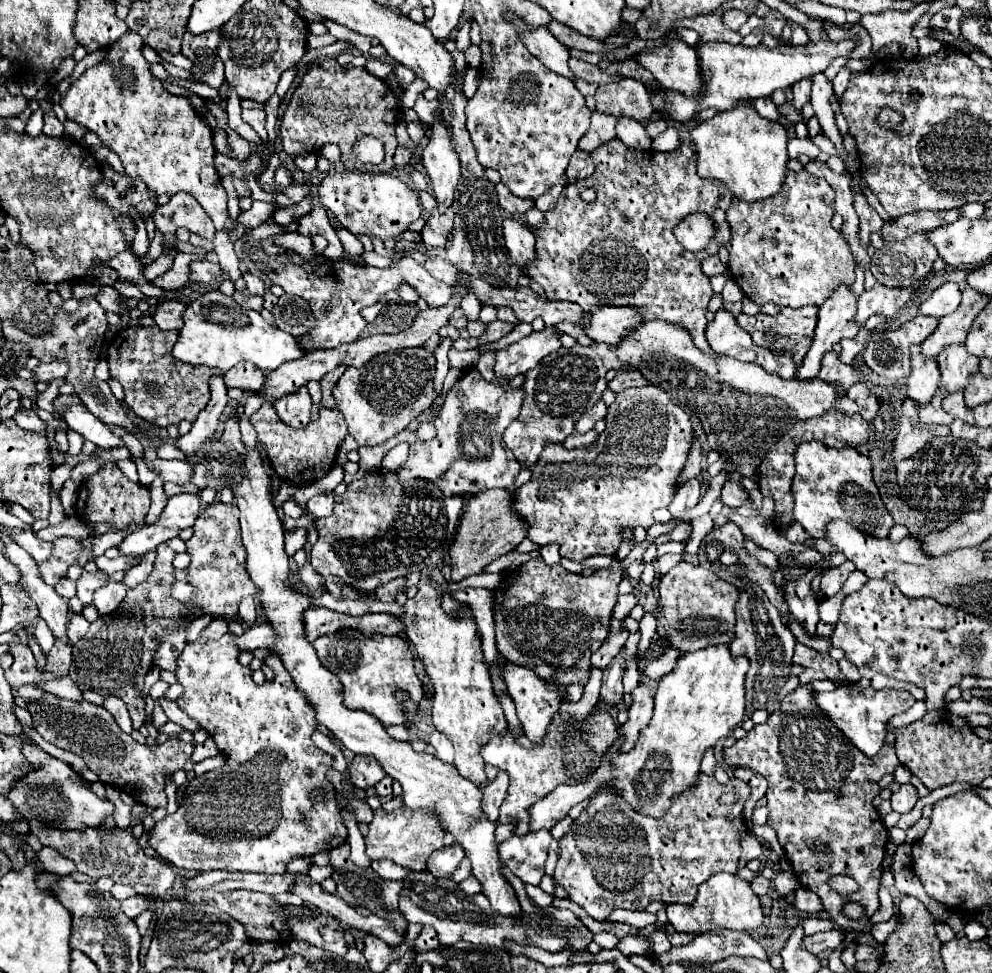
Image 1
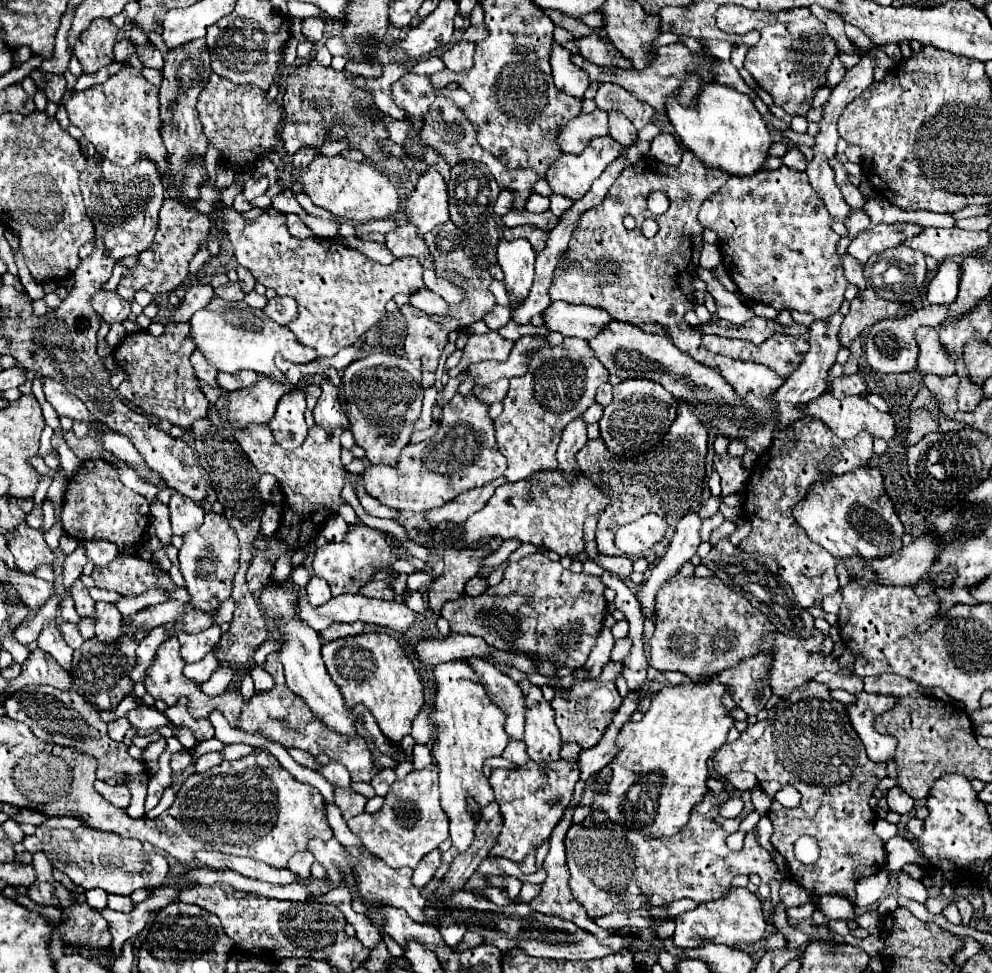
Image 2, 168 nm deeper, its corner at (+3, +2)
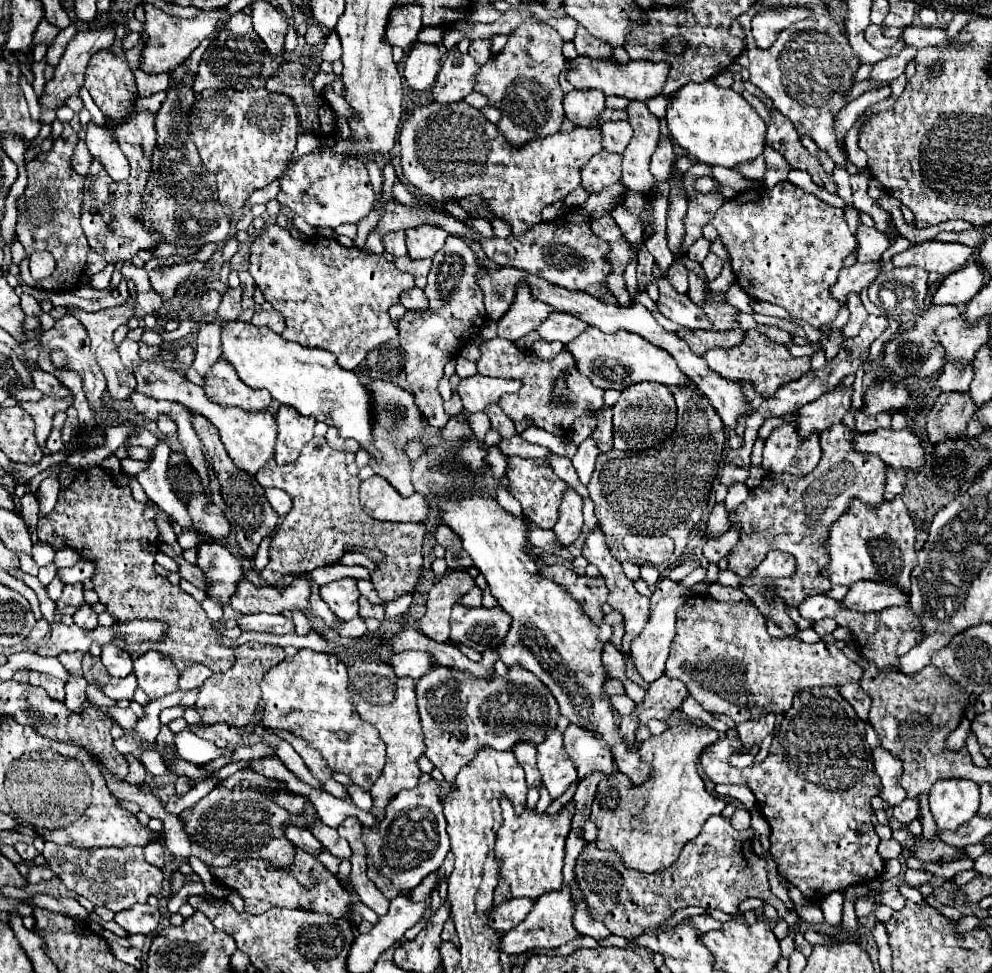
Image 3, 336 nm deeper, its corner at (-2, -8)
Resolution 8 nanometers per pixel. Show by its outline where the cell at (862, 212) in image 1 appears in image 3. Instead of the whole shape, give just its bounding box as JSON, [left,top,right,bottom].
[766,111,838,193]

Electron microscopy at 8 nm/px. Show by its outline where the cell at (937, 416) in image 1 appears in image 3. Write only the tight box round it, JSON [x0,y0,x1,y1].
[938,363,974,393]

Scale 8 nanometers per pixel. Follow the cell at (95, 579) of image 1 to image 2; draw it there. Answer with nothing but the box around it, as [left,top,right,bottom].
[71,579,95,617]

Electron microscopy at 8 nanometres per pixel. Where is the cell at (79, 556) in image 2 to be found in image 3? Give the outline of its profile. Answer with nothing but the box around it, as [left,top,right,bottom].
[56,583,84,615]

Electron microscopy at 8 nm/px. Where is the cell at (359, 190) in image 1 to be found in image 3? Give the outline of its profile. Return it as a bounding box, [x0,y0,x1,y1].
[276,149,376,229]

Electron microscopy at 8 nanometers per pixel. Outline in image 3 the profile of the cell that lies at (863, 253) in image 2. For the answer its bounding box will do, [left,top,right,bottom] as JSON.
[832,261,882,305]

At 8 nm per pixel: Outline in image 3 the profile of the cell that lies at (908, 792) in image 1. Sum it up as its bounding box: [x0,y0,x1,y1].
[892,799,918,825]

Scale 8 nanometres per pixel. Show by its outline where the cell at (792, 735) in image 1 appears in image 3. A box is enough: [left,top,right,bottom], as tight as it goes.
[700,687,884,901]

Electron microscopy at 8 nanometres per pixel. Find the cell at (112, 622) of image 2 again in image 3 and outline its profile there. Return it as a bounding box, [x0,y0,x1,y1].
[100,645,132,677]

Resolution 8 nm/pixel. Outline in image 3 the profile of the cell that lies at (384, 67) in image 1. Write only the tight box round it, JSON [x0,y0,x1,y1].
[322,31,342,63]

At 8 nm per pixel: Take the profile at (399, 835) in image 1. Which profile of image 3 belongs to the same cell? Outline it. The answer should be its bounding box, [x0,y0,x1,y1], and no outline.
[362,779,450,891]

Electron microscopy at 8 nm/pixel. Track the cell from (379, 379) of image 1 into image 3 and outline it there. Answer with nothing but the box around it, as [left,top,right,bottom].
[366,379,426,497]

